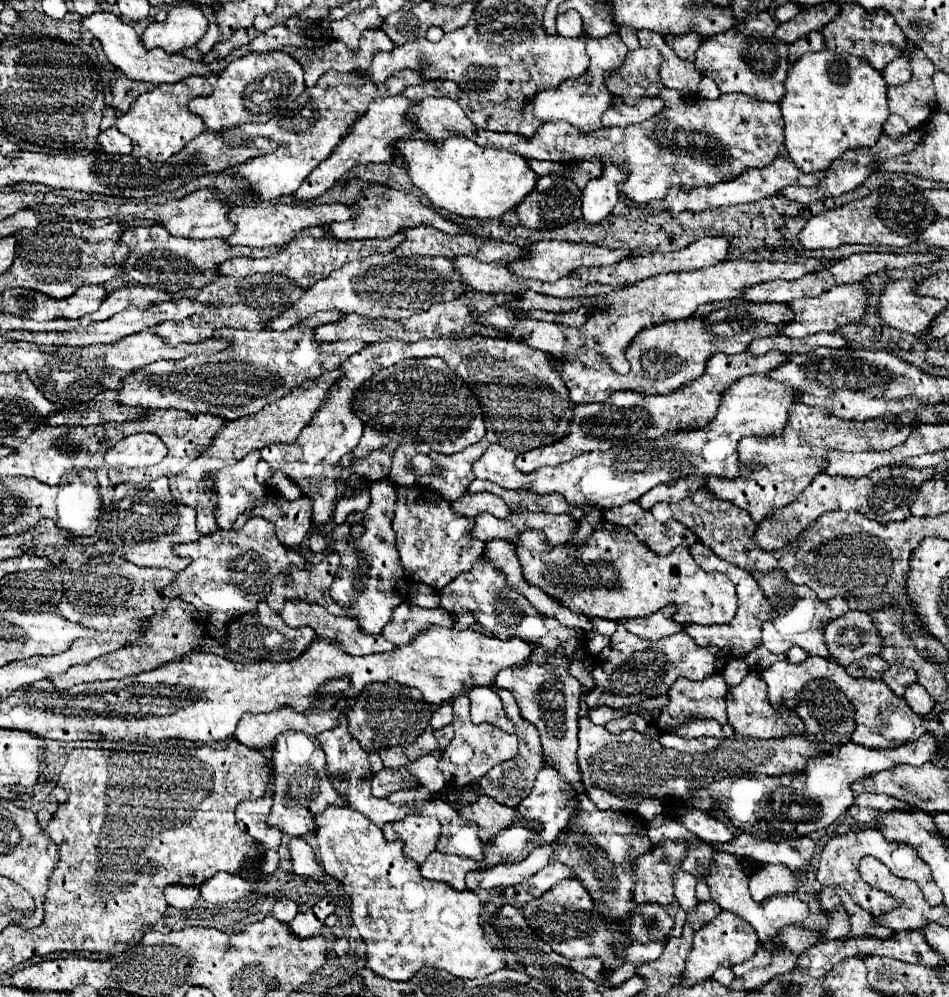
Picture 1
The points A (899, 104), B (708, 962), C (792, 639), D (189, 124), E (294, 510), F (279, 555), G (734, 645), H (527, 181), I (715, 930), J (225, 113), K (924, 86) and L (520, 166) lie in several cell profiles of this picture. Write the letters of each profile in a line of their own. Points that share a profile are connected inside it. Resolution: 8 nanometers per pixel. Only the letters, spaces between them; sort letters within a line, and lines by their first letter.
A K
B I
C
D
E
F
G
H L
J

